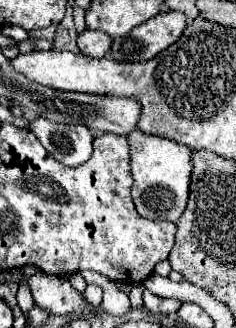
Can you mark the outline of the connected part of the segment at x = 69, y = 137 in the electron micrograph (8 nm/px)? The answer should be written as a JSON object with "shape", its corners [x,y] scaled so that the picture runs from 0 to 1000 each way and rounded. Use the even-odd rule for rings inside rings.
{"shape":[[[153,357],[127,399],[161,418],[178,448],[263,503],[331,509],[390,479],[390,412],[347,375],[271,381]]]}

